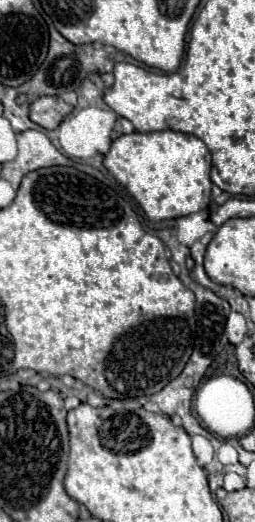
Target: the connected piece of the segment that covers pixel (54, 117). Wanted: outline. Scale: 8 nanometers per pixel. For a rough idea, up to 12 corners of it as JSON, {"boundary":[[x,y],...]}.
{"boundary":[[44,95],[30,105],[30,119],[56,129],[72,105]]}

